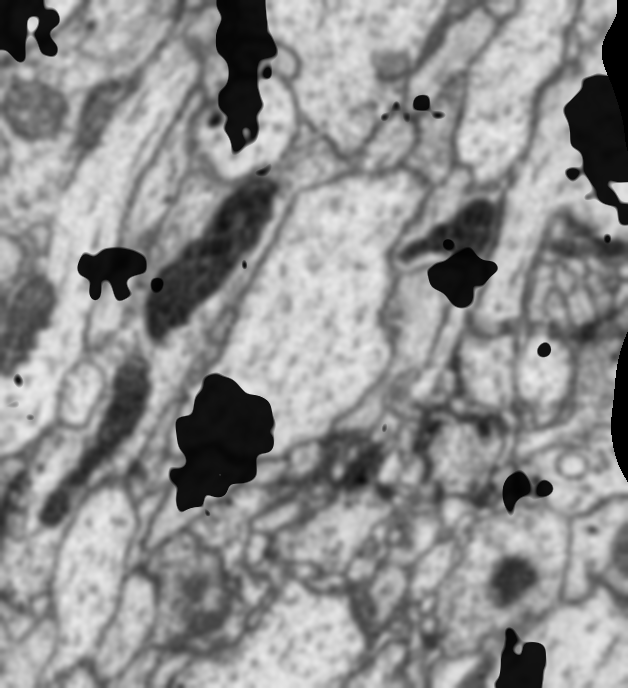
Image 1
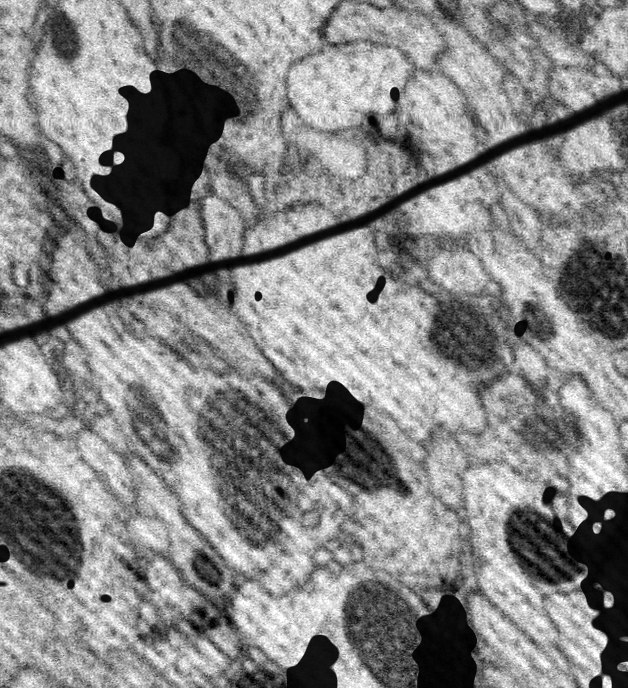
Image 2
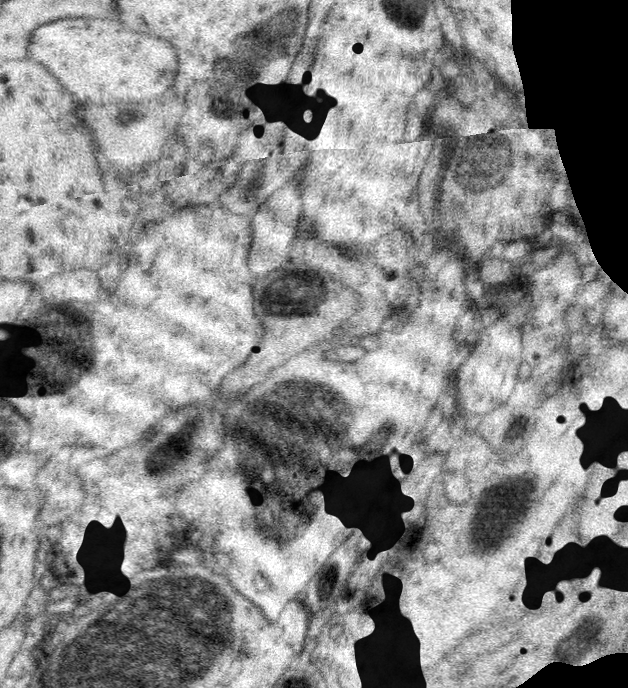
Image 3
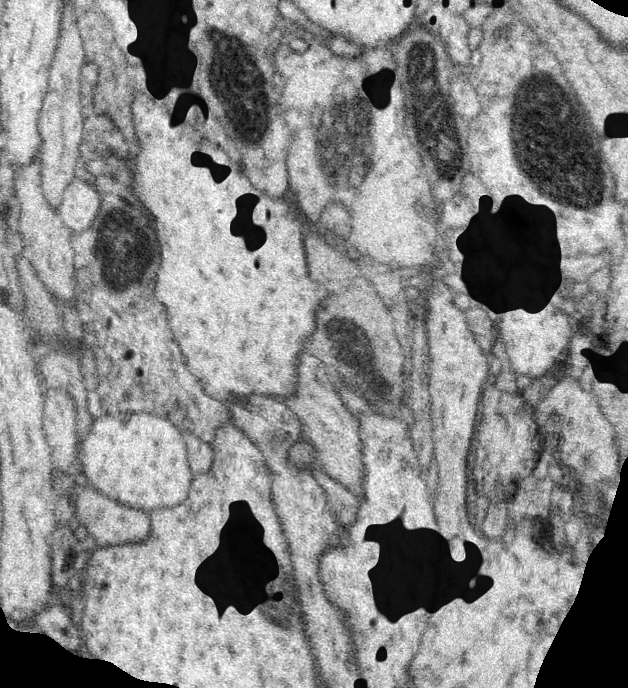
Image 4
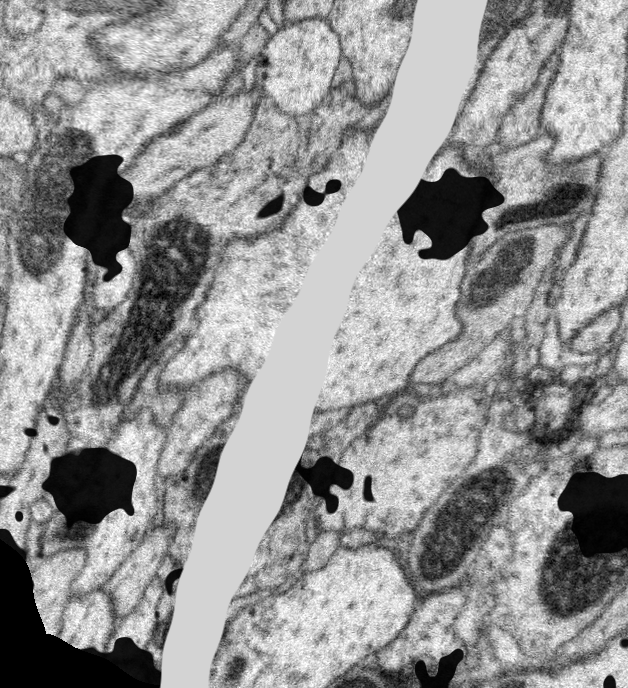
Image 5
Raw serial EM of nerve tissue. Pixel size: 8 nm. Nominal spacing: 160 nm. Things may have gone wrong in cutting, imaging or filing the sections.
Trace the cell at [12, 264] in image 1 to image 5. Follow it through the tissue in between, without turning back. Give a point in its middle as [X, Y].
[7, 127]

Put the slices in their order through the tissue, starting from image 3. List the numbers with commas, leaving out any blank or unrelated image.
3, 2, 4, 5, 1

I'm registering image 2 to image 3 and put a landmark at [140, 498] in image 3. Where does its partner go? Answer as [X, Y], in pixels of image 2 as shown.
[399, 502]

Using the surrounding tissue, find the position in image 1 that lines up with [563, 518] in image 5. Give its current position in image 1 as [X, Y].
[480, 550]

